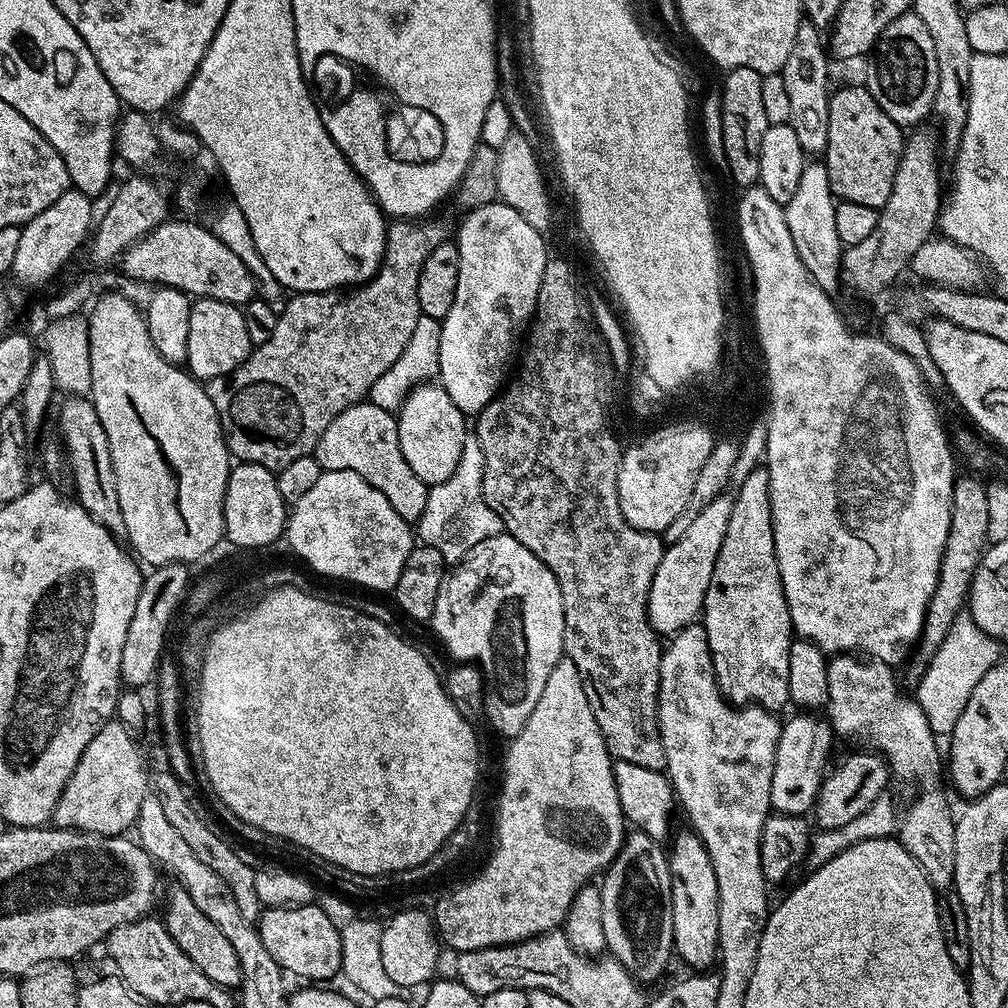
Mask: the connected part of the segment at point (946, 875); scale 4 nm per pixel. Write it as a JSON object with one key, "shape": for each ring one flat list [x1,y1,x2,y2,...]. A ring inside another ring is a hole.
{"shape":[[924,792,908,809,903,809,898,820,898,839,904,849,918,862,922,874,937,890,953,887,954,878,954,812,948,809,948,800,940,792]]}

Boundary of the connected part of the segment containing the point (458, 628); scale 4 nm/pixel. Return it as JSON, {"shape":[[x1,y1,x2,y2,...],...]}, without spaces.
{"shape":[[507,534,478,542,453,568,456,569,445,575,438,590,430,627,440,635,449,654,456,656,452,658,474,662,480,669,484,679,484,716,492,723,493,730,505,738,517,736,542,695,550,670,564,656,564,615,558,582,537,556]]}

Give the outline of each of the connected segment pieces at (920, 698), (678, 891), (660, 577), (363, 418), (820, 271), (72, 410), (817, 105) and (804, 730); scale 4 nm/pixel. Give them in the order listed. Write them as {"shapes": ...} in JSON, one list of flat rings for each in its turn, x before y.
{"shapes":[[[963,612,956,617,951,623,950,630,947,631,946,638,942,640,942,644,932,659,925,665,923,669,925,672,918,684,918,690,914,692,914,698,922,706,932,732,938,736,951,735,974,687,978,686,982,675,986,674,1000,660,1004,652,1002,648,1001,641,987,636,974,623,969,613]],[[691,830,678,832,671,837,670,847,667,849,668,865,672,875,670,882,670,902,674,918,672,947,678,960,692,967,689,969,708,970,711,969,708,968,711,964,713,967,717,963,720,954,718,878,714,878,714,866,710,862,710,854,706,854,706,846,702,846,695,832]],[[735,491,721,492,702,514,698,514,698,518,694,518,690,530,686,530,678,542,665,547,648,595,648,621,661,637,671,637,688,624,697,623,703,613,706,590,710,590,710,578,714,578,714,562,718,562,718,550,722,550,722,538,726,538,726,526,730,526,735,501]],[[361,402,342,410,342,414,338,414,338,418,334,418,330,426,326,426,322,438,318,438,314,455,323,471,354,470,359,476,366,478,366,482,370,482,374,490,386,494,386,502,390,502,390,506,394,506,394,510,398,510,404,520,418,522,422,518,422,510,426,510,429,485,424,484,422,478,418,478,418,474,410,470,410,462,406,462,406,454,402,454,402,446,398,442,398,426,393,413,382,410,371,402]],[[823,162,805,163,802,178,798,182,798,194,794,194,794,198,790,198,790,202,784,205,784,217,786,218,786,226,790,226,790,238,794,238,798,258,802,258,802,262,808,273,814,278,814,282,818,282,818,286,829,294,835,293,836,284,838,288,841,283,840,258,842,245,838,238,838,230,834,227,834,210,836,206,837,201,832,195,832,187,828,177,828,167]],[[69,395,64,401,66,401,65,404,60,408,60,432,64,435,64,440,62,439,62,452,66,457,66,464,68,460,69,470,72,471,72,482,76,486,75,499,84,507,86,514,90,514,90,518,94,518,94,522,106,526,106,530,110,530,113,536,117,538,127,537,126,518,122,518,122,502,118,502,118,482,114,478,114,462,110,458,110,442,106,438,106,430,102,427,102,418,98,418,98,410,94,407,88,396]],[[807,18,801,19,794,46,786,62,780,67,779,75,786,85,790,97,790,118,788,125,794,130,805,157,823,157,830,142,830,87,828,88,828,60,830,52,821,29,816,28]],[[808,710,796,715,800,716,792,716,783,721,778,750,774,754,774,778,770,778,771,811,781,816,804,816,813,811,820,783,824,781,826,769,829,767,828,751,832,748,832,740,834,741,832,726,823,715,813,714]]]}

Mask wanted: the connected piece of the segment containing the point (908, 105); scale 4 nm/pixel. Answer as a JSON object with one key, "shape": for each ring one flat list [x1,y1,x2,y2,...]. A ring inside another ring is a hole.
{"shape":[[911,10,894,18,894,22,890,22,886,30,882,30,878,42,873,46,870,53,871,60,866,86,870,94,874,94,874,102,878,102,878,106,882,106,886,114,890,114,895,124,909,126,908,124,916,124,919,120,929,119,932,116,934,90,938,90,938,62,934,62,934,42,930,38,930,30,926,30,926,25,922,23,922,18,918,18]]}

